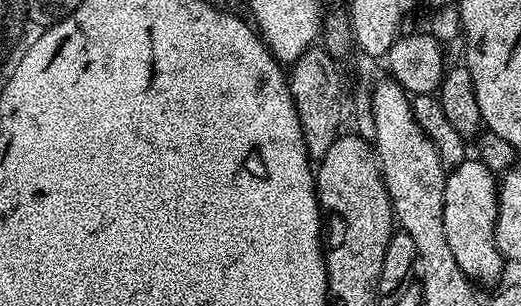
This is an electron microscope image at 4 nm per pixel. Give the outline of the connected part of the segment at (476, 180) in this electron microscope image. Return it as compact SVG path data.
M467 159L455 169L449 170L444 187L443 223L447 232L447 245L456 257L460 271L471 282L494 281L502 273L504 258L494 237L498 222L499 182L494 181L490 169L478 161Z

